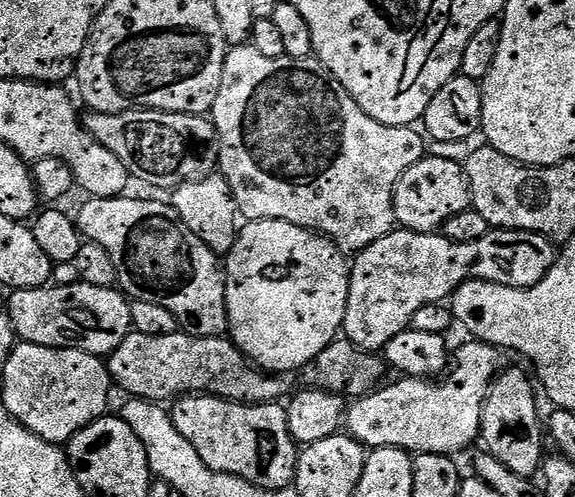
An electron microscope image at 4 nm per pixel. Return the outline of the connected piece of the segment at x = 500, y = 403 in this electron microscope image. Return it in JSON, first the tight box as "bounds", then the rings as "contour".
{"bounds":[481,370,545,479],"contour":[[[507,370],[498,375],[491,383],[491,391],[485,400],[483,409],[483,428],[481,442],[486,453],[492,454],[509,472],[517,472],[517,476],[534,479],[540,473],[545,451],[545,422],[539,418],[539,402],[535,399],[537,386],[527,379],[523,370]]]}

